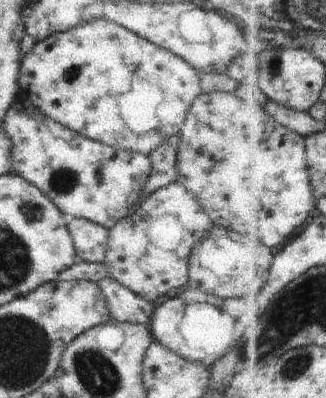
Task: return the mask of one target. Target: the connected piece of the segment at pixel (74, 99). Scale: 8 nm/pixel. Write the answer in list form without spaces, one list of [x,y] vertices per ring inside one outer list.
[[[105,18],[80,23],[77,27],[66,29],[65,31],[50,35],[44,40],[37,41],[34,47],[29,50],[29,53],[20,58],[17,85],[19,95],[23,93],[25,102],[29,102],[31,106],[38,109],[45,117],[60,123],[63,127],[68,127],[90,140],[104,143],[112,148],[134,151],[135,153],[147,154],[148,156],[161,143],[165,143],[169,137],[179,135],[190,105],[202,93],[198,71],[193,69],[182,57],[151,43],[149,40],[143,39],[140,35]]]

